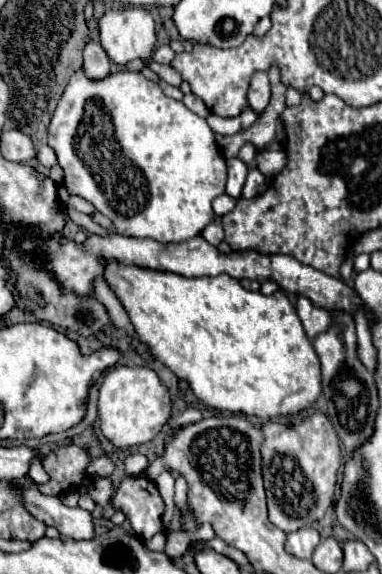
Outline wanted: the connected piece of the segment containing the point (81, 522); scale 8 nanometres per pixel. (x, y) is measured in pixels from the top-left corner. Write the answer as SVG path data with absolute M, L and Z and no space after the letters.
M25 489L21 493L25 509L45 525L57 527L57 531L69 539L93 539L93 517L81 507L67 507L59 497L43 495L37 489Z

